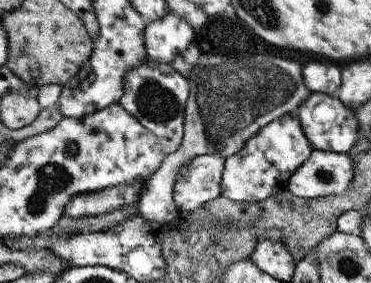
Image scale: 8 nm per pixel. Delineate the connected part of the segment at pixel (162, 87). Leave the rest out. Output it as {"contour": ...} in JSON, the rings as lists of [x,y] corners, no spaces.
{"contour":[[[146,60],[128,72],[125,82],[125,94],[118,103],[155,133],[167,155],[175,152],[184,137],[184,110],[191,85],[189,77],[177,72],[170,64]]]}

